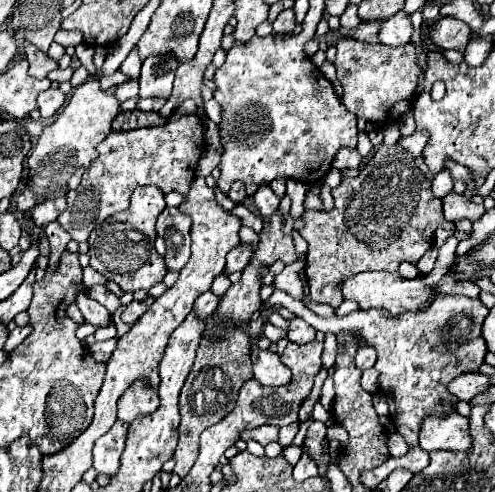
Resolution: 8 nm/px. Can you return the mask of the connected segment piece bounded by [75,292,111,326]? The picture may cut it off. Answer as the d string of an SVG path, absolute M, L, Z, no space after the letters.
M79 292L75 296L75 304L81 310L85 322L89 322L93 326L105 326L105 324L109 324L111 314L99 302L95 302L93 298L89 298L87 292Z

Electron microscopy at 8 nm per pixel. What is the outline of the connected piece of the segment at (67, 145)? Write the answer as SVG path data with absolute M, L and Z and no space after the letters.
M87 80L81 86L73 88L69 102L57 116L57 120L43 128L37 144L31 148L27 156L29 166L29 180L25 190L17 196L17 210L21 214L31 212L43 200L65 196L69 190L79 186L83 170L95 160L97 150L95 146L107 138L111 132L111 122L119 114L119 100L113 96L113 88L101 90L99 80Z

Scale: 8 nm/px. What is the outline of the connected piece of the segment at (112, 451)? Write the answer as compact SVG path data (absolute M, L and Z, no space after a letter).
M115 422L115 426L103 434L95 446L93 446L93 468L97 470L97 474L105 474L105 476L115 476L119 470L119 458L125 446L125 436L127 436L127 426L123 426L121 422Z

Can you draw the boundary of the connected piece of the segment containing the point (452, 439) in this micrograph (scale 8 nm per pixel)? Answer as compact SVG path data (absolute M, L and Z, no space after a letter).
M457 412L447 416L427 416L421 424L419 446L427 452L469 450L473 446L473 438L469 434L469 420Z

